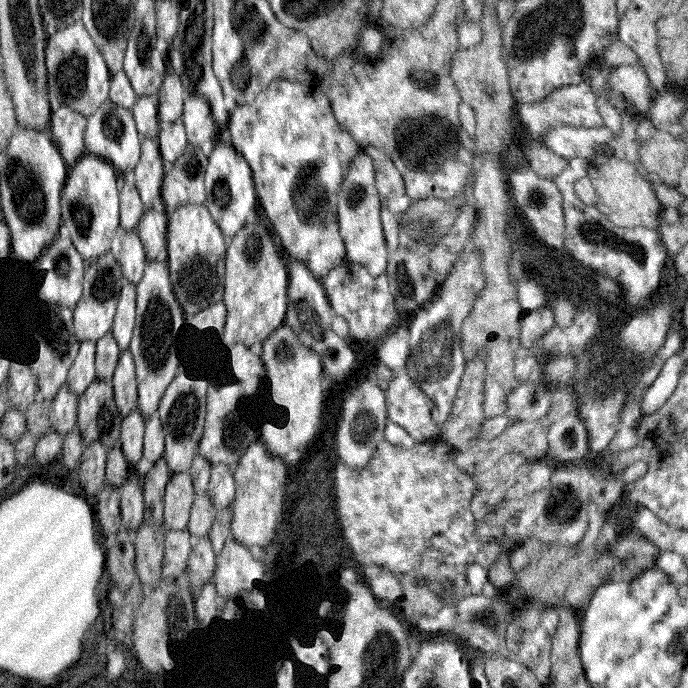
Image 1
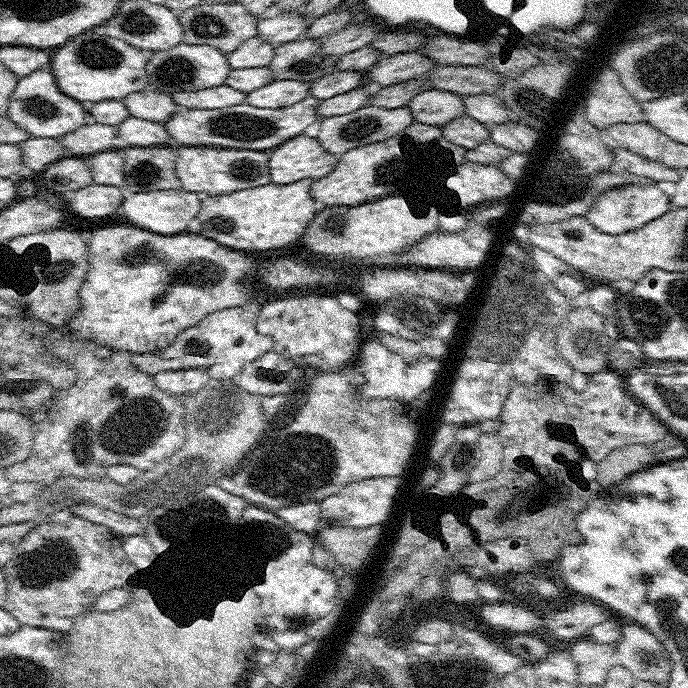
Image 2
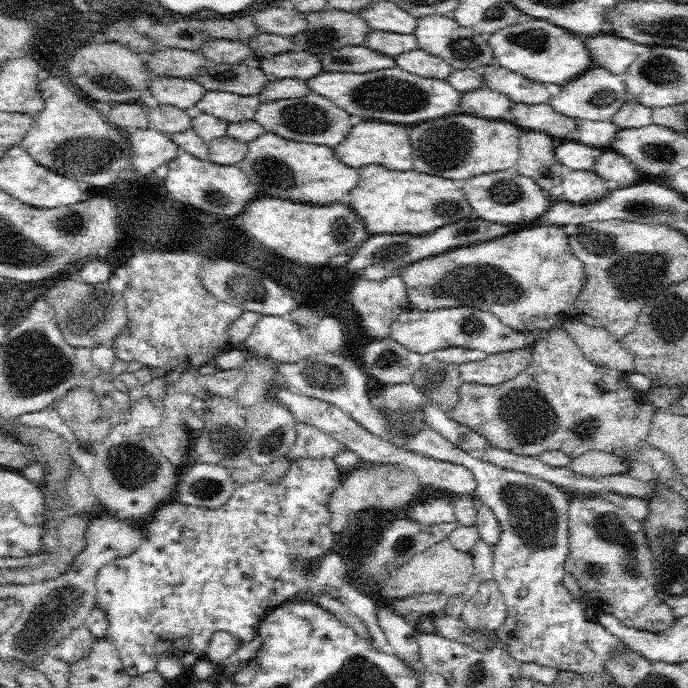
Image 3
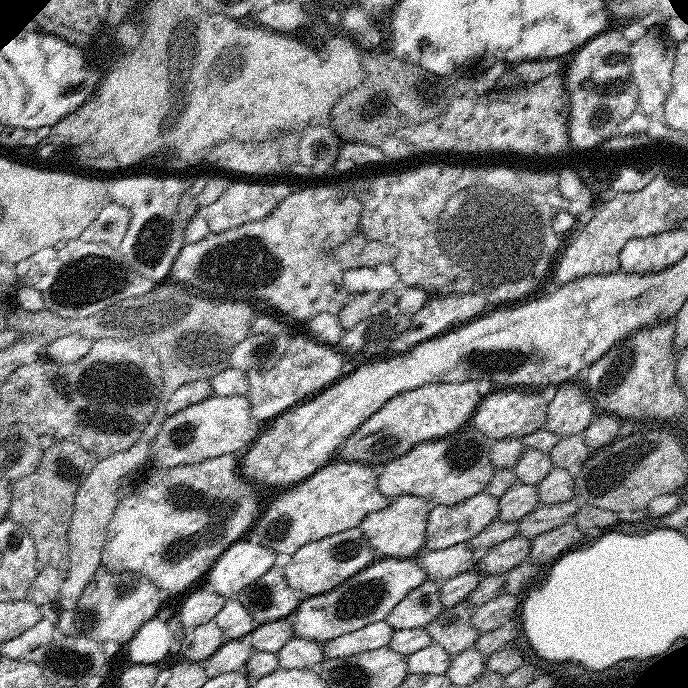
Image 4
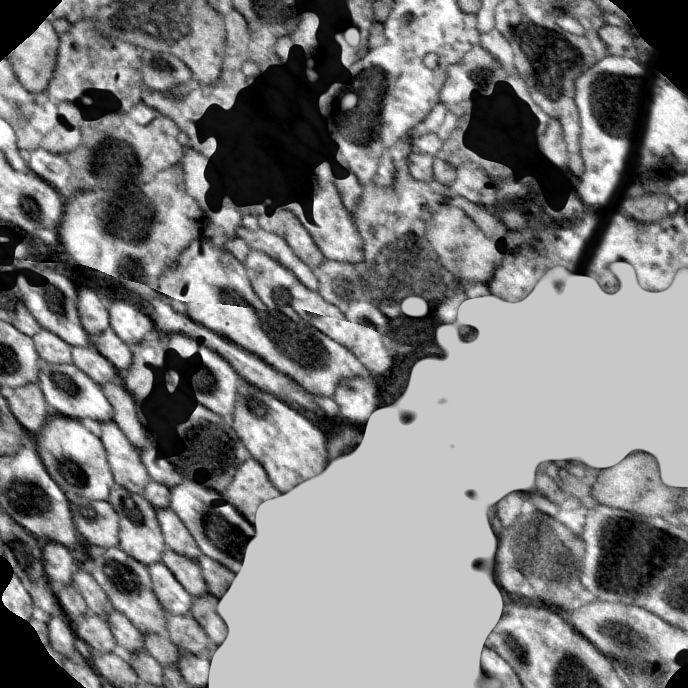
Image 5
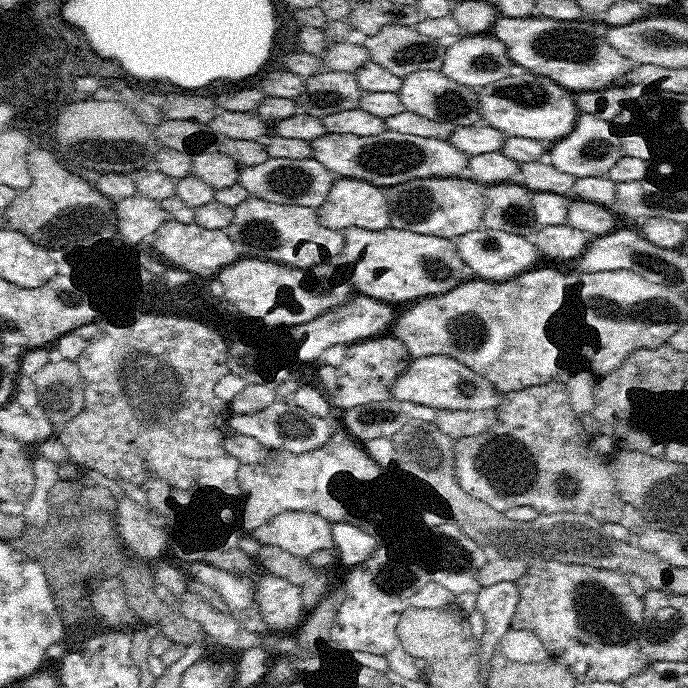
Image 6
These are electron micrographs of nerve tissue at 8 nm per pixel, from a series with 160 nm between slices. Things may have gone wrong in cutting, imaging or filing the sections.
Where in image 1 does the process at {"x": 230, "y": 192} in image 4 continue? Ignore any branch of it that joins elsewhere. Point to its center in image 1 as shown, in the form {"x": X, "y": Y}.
{"x": 537, "y": 323}

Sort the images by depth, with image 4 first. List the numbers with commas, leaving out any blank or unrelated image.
4, 2, 6, 1, 3, 5

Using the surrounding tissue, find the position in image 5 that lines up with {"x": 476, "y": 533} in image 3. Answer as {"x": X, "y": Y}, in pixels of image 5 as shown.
{"x": 419, "y": 133}

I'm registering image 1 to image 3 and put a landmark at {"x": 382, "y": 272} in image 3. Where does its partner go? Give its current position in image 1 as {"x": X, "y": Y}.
{"x": 321, "y": 313}

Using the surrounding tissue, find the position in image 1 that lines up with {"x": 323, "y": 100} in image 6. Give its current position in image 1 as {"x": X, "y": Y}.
{"x": 108, "y": 397}

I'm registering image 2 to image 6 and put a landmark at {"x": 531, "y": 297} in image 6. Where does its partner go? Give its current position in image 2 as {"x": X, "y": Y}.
{"x": 149, "y": 250}

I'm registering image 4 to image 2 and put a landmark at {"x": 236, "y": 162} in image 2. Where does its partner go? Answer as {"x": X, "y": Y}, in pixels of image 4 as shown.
{"x": 352, "y": 563}

